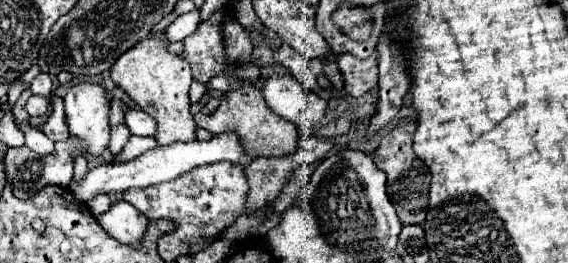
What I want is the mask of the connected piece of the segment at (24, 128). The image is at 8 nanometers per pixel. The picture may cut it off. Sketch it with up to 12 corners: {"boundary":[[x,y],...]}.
{"boundary":[[21,124],[25,144],[41,154],[41,144],[53,144],[41,130]]}

